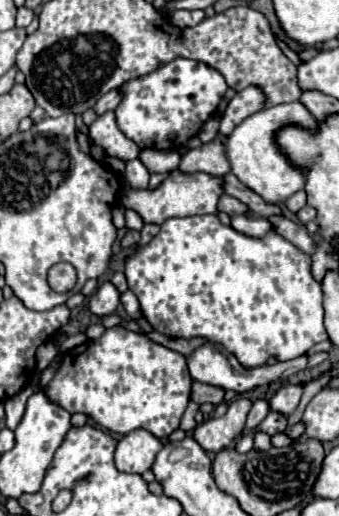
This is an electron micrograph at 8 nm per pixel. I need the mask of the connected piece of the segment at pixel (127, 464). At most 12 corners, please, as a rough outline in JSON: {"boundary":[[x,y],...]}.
{"boundary":[[147,430],[123,436],[115,450],[121,472],[143,474],[163,442]]}

